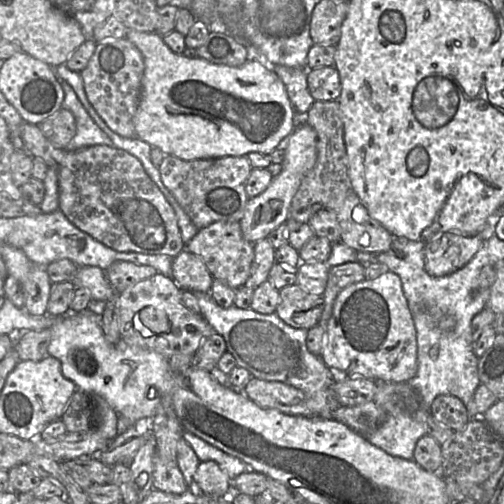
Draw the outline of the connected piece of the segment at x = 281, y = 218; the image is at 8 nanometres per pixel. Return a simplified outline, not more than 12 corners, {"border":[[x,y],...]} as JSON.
{"border":[[305,121],[283,143],[282,170],[248,200],[239,221],[255,244],[290,218],[302,179],[317,160]]}

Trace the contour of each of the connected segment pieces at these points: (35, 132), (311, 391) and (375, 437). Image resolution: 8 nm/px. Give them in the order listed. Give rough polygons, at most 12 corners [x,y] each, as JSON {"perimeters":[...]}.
{"perimeters":[[[21,138],[56,169],[59,210],[118,252],[185,249],[173,208],[135,156]],[[192,292],[236,366],[315,401],[332,419],[335,375],[308,330]],[[408,414],[389,417],[367,440],[412,460],[427,425]]]}

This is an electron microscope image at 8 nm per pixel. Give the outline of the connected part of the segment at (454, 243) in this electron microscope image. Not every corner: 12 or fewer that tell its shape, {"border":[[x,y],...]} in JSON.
{"border":[[445,233],[425,244],[434,277],[464,267],[488,233]]}

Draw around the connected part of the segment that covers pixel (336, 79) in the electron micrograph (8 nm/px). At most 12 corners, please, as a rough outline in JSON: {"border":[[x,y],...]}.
{"border":[[334,66],[308,69],[315,101],[337,100],[340,75]]}

